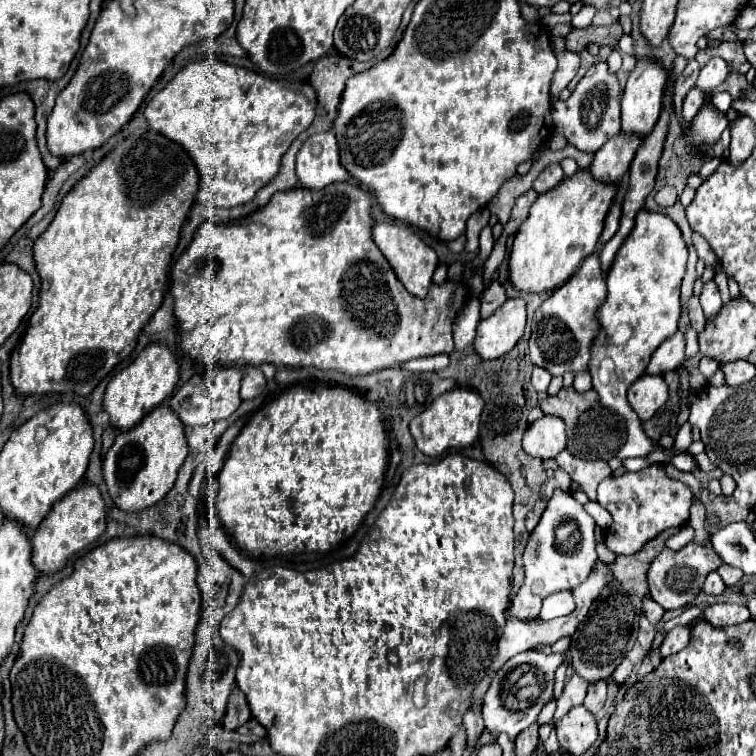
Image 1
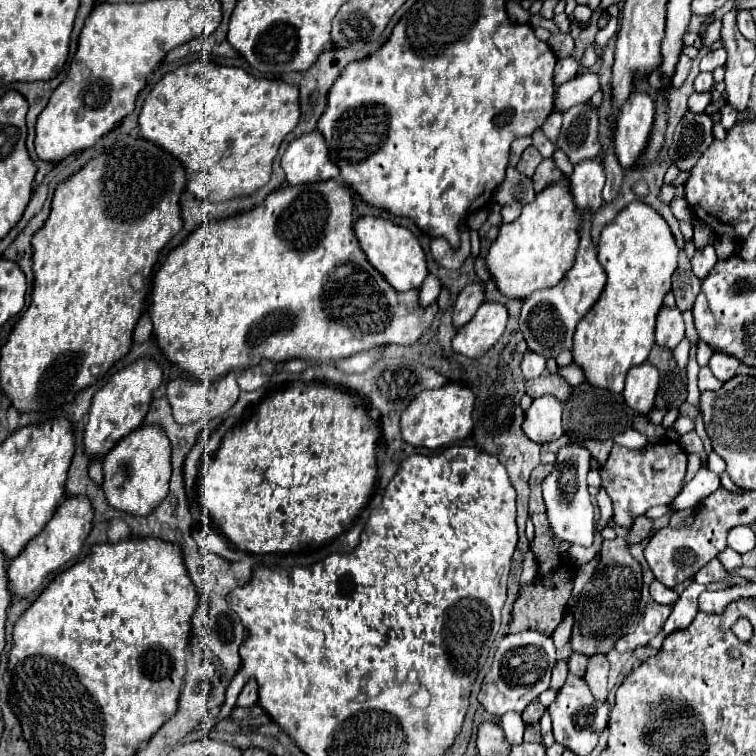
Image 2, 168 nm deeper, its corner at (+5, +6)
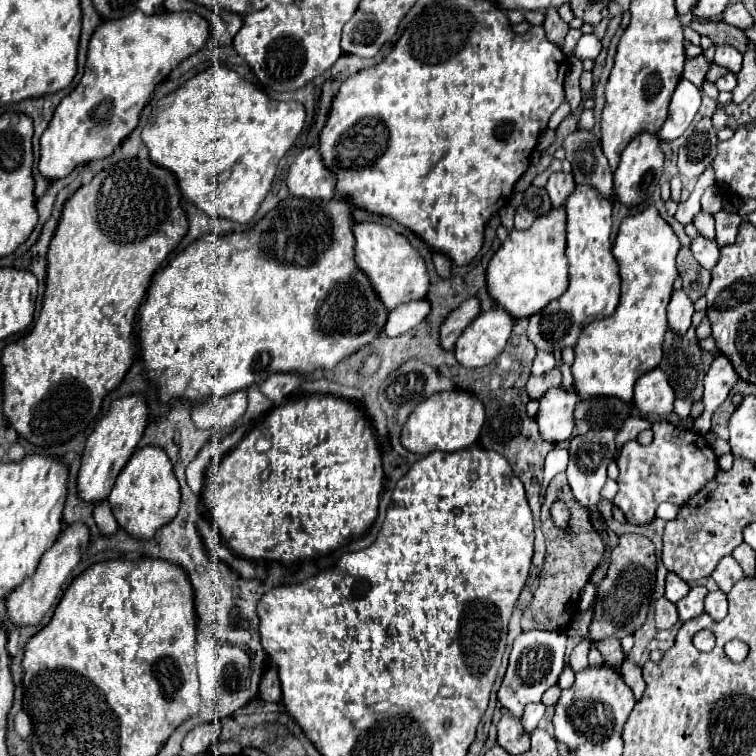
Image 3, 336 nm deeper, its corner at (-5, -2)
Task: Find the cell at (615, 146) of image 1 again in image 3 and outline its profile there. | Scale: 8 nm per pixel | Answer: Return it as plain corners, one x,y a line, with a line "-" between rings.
576,186
576,190
566,200
568,212
568,246
566,256
570,262
570,286
568,290
552,300
544,310
530,316
528,340
544,352
574,348
580,332
594,320
610,316
620,298
620,278
618,264
612,258
610,226
612,226
612,198
602,198
594,186

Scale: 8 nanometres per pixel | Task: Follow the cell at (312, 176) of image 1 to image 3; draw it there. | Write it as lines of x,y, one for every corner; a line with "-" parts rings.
304,148
294,158
286,182
296,198
330,200
336,194
336,176
324,166
318,148

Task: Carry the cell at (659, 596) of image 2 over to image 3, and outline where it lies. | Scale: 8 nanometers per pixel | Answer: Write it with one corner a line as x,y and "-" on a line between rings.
668,574
666,576
666,598
672,602
672,604
678,604
680,602
680,598
684,598
684,594
688,594
688,590
690,590
690,586
682,580
682,578
678,578
676,574

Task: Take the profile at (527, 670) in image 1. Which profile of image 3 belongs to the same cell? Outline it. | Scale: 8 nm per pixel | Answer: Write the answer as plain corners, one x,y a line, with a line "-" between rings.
530,630
522,632
510,652
508,670
504,674
504,680
498,690
498,702
502,708
506,708
516,718
522,716
526,704
540,702
542,694
558,682
558,676
562,674
566,662
564,662
564,648
566,648
566,634
562,632
544,632
544,630

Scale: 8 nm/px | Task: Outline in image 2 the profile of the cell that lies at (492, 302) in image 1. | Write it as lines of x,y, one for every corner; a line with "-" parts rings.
468,284
458,294
458,302
454,304
452,312
452,324
454,328
464,326
478,310
478,306
484,302
484,288
480,284

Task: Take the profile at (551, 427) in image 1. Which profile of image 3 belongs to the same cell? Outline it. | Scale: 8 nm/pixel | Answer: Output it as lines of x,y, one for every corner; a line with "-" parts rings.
552,388
540,398
540,410
536,414
536,422
540,426
540,436
548,442
564,442
570,438
574,430
574,404
578,396
574,392
566,392
564,388

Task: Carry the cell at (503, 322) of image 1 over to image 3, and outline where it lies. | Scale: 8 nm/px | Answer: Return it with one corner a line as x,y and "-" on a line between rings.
500,306
482,312
458,338
454,346
456,360
464,368
488,366
504,350
512,326
512,316

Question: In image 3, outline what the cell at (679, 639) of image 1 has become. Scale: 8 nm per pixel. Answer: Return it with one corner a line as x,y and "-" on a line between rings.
692,586
690,594
678,602
678,614
680,614
680,622
688,622
692,618
698,618
704,612
704,598
706,598
708,590
704,586

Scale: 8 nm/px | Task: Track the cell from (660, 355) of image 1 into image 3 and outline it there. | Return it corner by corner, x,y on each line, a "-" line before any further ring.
680,290
672,294
672,300
668,304
668,328
674,334
684,336
686,330
690,328
690,320
694,314
694,304
692,300

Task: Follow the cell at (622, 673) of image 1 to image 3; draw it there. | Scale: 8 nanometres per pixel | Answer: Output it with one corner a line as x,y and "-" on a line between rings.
660,598
656,602
656,628
658,630
668,630
678,622
678,612
676,606
672,602
668,602
666,598

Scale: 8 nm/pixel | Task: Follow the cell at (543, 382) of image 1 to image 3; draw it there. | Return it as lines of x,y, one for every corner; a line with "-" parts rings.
538,352
536,358
534,358
534,364
532,364
532,374
534,376
544,376
552,368
554,368
554,356
548,354
548,352

